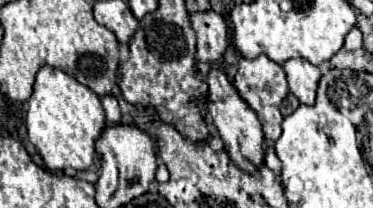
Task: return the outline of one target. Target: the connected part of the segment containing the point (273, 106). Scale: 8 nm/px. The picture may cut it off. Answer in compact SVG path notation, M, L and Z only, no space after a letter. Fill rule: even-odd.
M258 55L256 59L242 59L238 65L238 73L234 77L234 87L240 93L240 97L254 109L258 115L258 121L264 129L264 137L270 141L276 141L280 137L280 123L282 123L282 113L280 113L280 103L288 95L288 81L282 65L270 61L266 55Z

